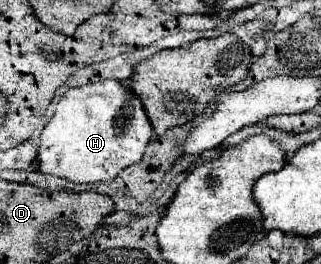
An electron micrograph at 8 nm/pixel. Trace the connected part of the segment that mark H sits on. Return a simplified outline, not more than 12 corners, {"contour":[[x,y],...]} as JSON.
{"contour":[[116,79],[68,89],[38,171],[114,181],[154,131]]}

